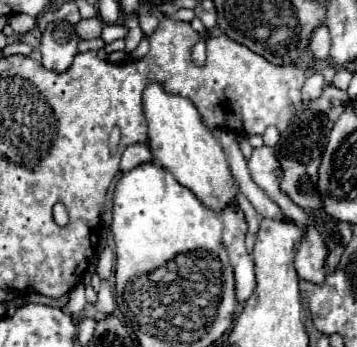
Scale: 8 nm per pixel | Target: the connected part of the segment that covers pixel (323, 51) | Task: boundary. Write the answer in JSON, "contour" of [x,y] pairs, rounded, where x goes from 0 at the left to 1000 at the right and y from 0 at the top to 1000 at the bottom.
{"contour":[[[894,78],[871,107],[871,159],[882,176],[922,164],[922,89],[910,78]]]}

